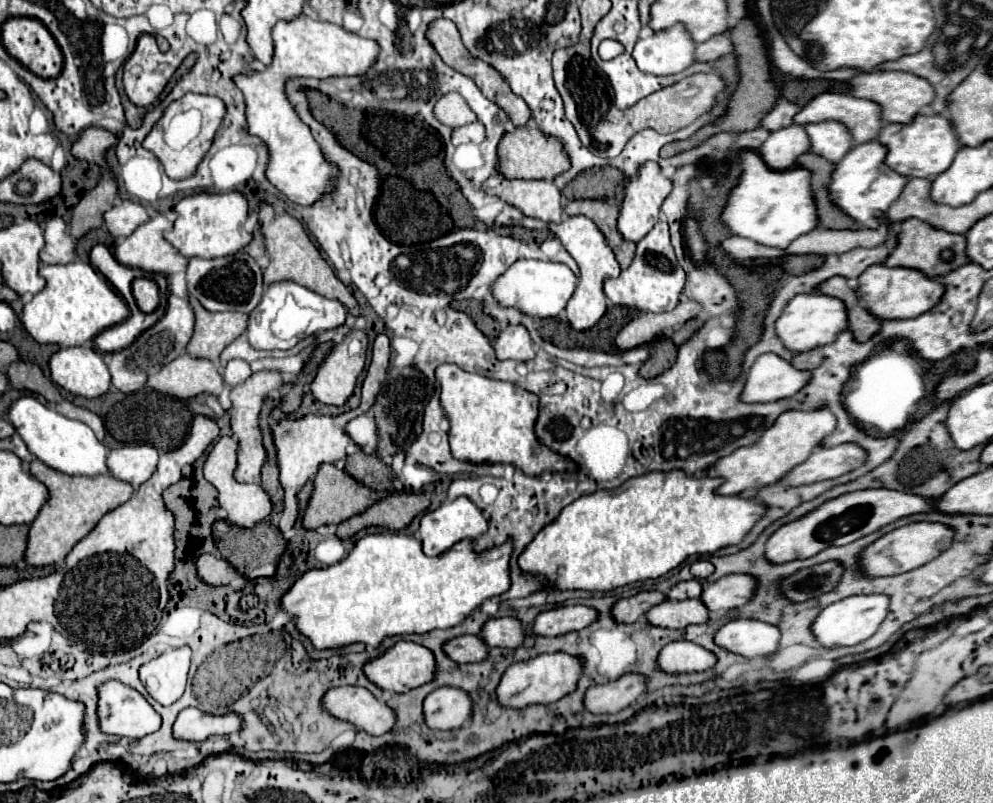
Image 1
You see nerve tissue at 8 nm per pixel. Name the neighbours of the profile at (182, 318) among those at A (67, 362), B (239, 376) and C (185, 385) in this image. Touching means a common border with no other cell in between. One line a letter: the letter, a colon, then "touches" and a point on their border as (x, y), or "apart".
A: touches (109, 373)
B: apart
C: touches (162, 367)

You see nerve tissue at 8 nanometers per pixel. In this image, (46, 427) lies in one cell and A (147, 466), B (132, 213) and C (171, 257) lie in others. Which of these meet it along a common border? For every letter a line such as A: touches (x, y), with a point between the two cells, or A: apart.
A: touches (106, 460)
B: apart
C: apart

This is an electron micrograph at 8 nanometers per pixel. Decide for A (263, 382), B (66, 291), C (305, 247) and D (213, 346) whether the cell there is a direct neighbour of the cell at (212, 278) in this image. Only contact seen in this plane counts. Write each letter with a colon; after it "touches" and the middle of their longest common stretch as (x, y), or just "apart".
A: apart
B: apart
C: touches (262, 277)
D: touches (215, 311)

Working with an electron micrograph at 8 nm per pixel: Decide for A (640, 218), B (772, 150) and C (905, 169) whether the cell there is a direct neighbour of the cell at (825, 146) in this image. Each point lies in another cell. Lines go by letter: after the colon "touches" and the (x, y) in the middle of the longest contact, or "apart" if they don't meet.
A: apart
B: touches (808, 137)
C: apart

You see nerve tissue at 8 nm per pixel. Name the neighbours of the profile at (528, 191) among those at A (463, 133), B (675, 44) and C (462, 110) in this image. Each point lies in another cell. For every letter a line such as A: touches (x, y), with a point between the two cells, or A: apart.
A: apart
B: apart
C: apart

